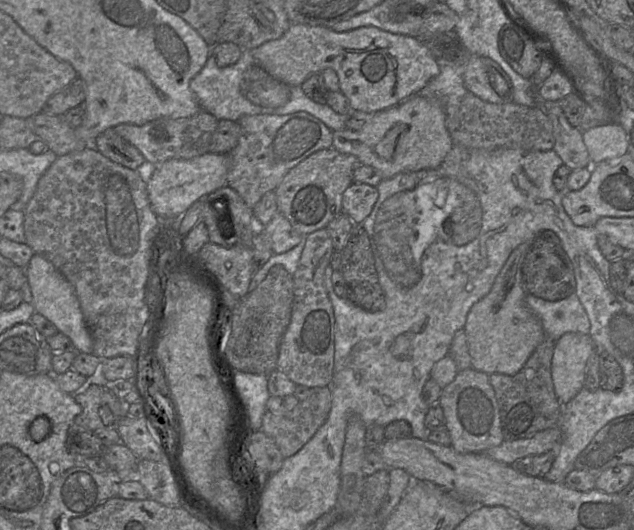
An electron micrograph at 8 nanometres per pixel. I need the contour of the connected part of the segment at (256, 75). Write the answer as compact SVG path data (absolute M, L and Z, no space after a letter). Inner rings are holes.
M257 64L245 71L240 87L249 101L266 108L285 105L291 95L291 86L275 79Z

